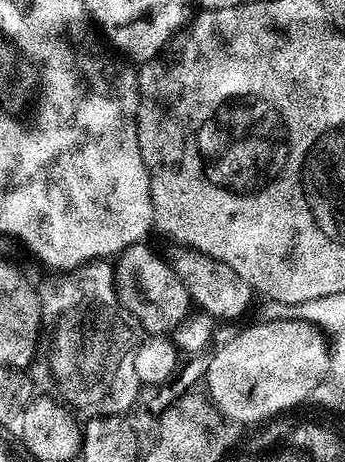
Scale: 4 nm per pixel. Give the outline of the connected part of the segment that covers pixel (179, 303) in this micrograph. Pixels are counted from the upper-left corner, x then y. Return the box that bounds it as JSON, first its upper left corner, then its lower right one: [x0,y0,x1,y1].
[115,242,191,336]

